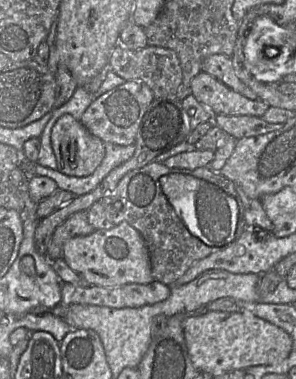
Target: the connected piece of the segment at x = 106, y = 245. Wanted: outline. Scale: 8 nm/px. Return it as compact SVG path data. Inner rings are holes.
M127 222L68 239L63 246L62 259L90 286L116 288L155 281L147 245L141 234Z

